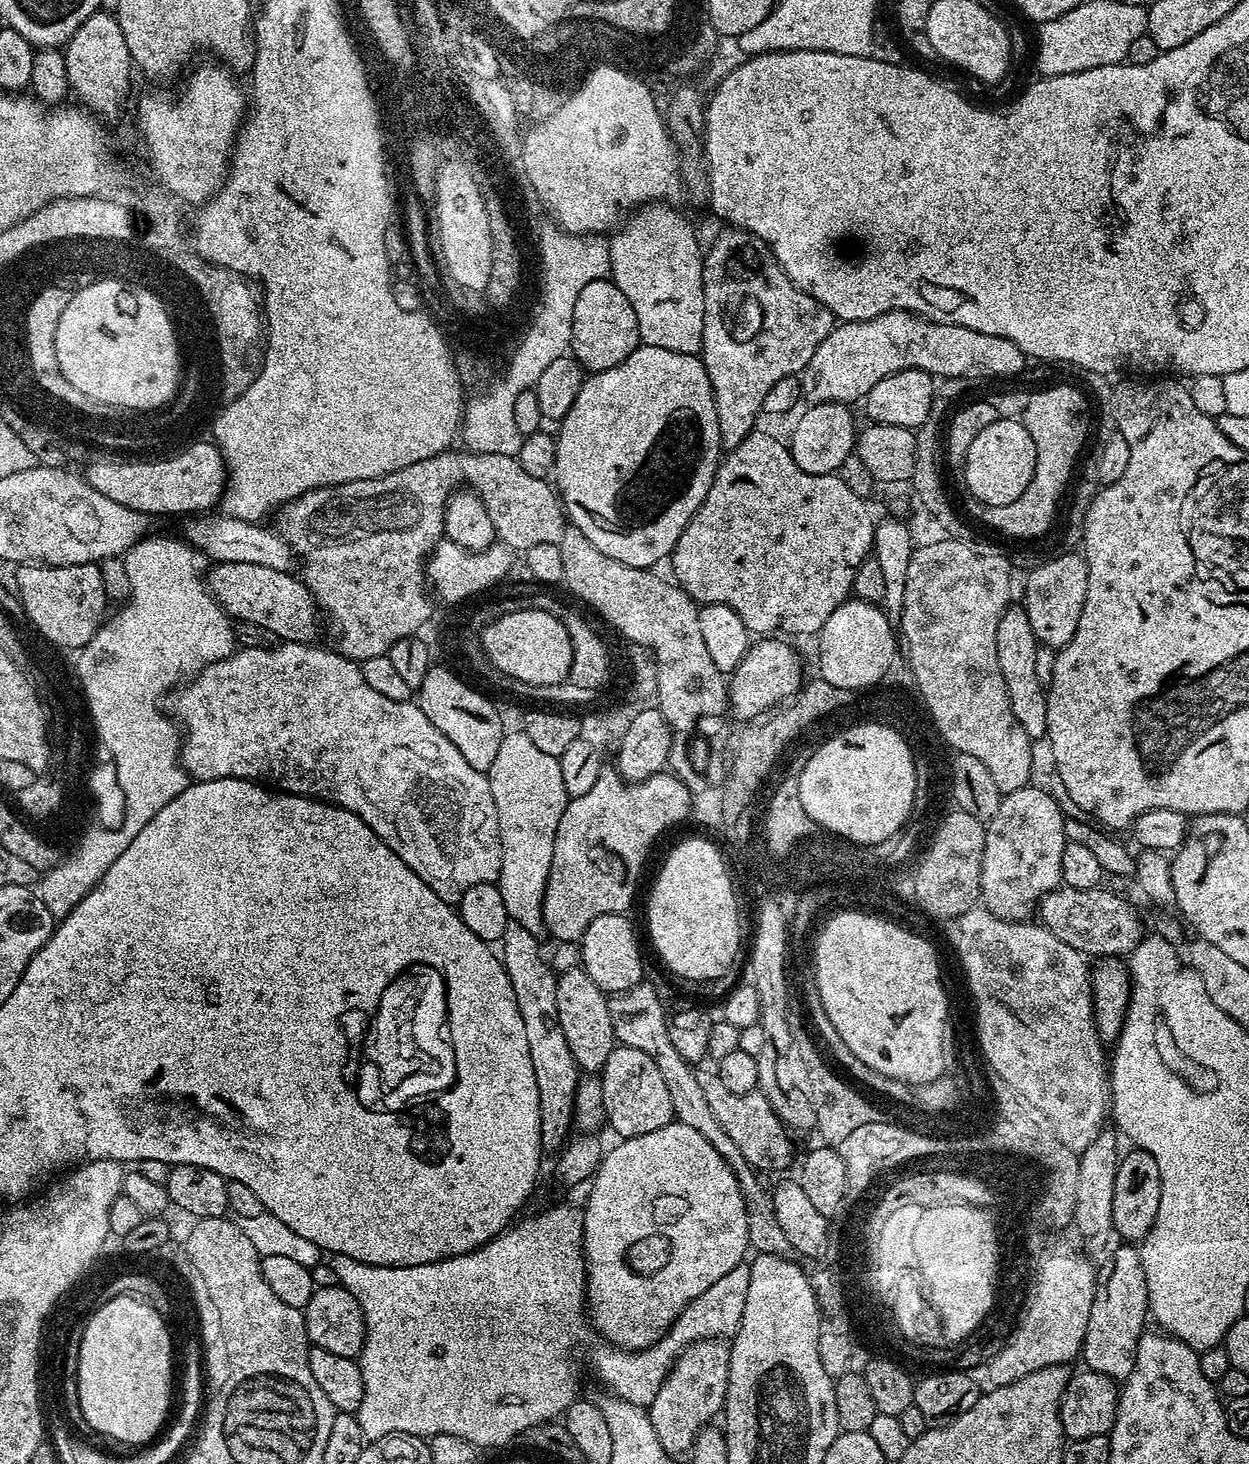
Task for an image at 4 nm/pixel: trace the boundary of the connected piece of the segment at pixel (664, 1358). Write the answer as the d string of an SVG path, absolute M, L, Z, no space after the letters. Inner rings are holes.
M742 1263L734 1266L734 1270L730 1270L730 1274L726 1274L726 1278L718 1278L718 1282L714 1282L714 1286L710 1286L710 1290L702 1290L702 1294L698 1294L698 1298L694 1298L691 1304L687 1304L680 1311L678 1318L672 1323L672 1327L665 1336L651 1348L641 1348L638 1352L630 1352L626 1348L618 1348L615 1344L607 1342L599 1342L600 1344L594 1345L588 1352L588 1360L592 1363L597 1378L608 1387L605 1389L613 1396L622 1398L631 1404L641 1406L652 1404L654 1394L658 1394L662 1382L672 1371L672 1363L680 1357L680 1353L689 1344L693 1344L695 1340L718 1340L736 1335L738 1326L742 1322L742 1310L746 1310L746 1289L748 1287L750 1287L750 1270L747 1263Z

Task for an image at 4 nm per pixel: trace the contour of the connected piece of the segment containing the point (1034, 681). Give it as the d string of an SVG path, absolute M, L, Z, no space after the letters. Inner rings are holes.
M1010 606L1002 614L1002 620L998 622L998 666L1002 666L1002 678L1006 678L1006 690L1010 694L1010 710L1014 710L1014 718L1026 730L1029 738L1043 737L1047 733L1046 726L1046 702L1048 694L1046 686L1037 677L1037 650L1036 635L1030 630L1030 618L1022 606Z

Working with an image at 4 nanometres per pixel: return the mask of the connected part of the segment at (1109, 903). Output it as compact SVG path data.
M1104 887L1055 888L1046 893L1038 905L1039 923L1048 928L1054 938L1062 938L1066 946L1074 946L1074 950L1083 952L1089 958L1127 957L1142 939L1140 916L1132 909L1130 901L1123 900L1118 893Z

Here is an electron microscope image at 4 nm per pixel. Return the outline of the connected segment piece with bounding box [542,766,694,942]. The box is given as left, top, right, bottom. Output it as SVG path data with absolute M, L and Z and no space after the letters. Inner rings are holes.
M601 767L598 782L587 794L573 796L562 812L554 838L553 862L550 864L549 880L545 884L542 901L544 932L553 936L553 941L579 941L586 926L602 914L624 914L629 910L636 896L636 883L644 868L644 859L652 848L652 843L667 828L680 824L693 811L691 794L678 776L671 771L661 770L645 780L629 782L620 777L615 767Z

